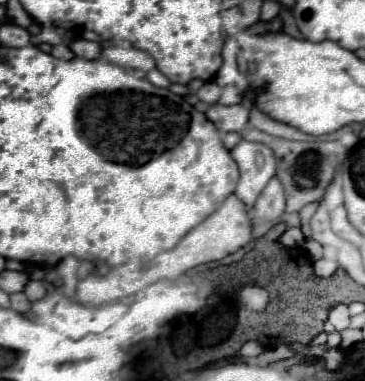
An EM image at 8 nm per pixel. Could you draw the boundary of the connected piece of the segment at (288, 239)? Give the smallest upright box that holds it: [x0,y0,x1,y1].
[280,228,304,248]

